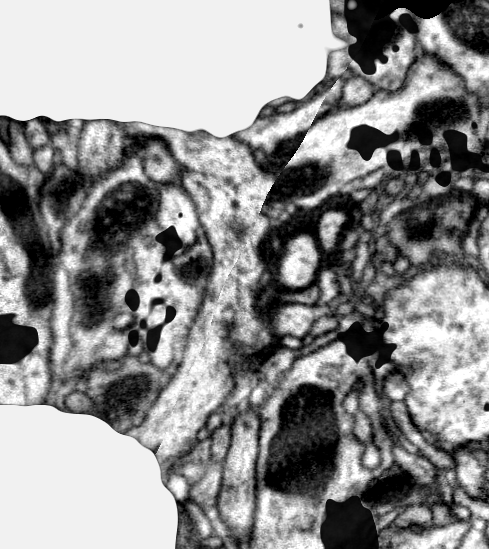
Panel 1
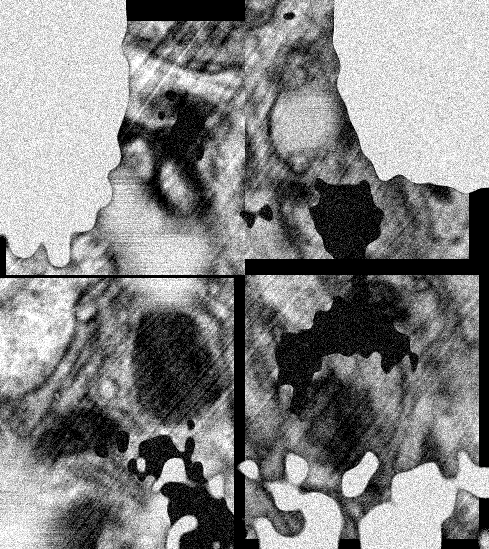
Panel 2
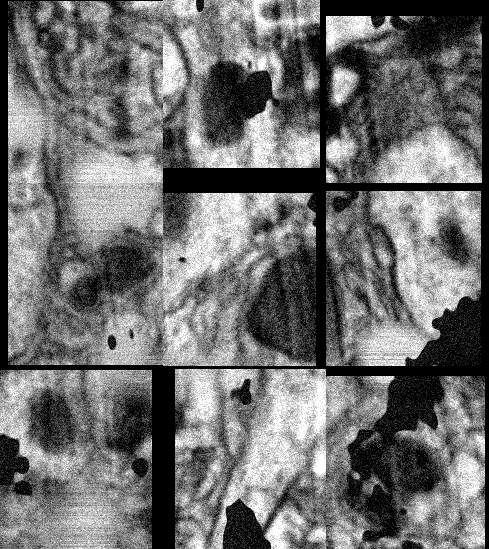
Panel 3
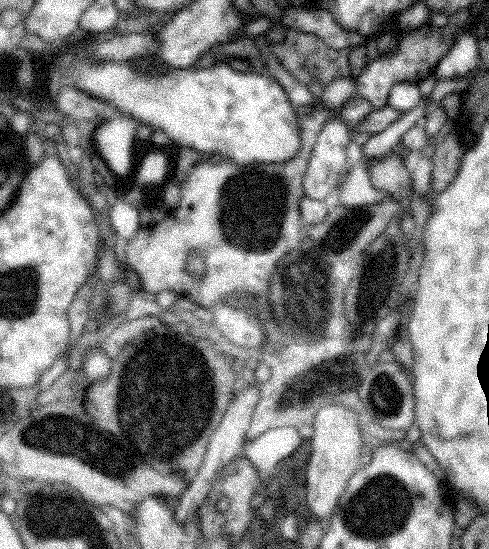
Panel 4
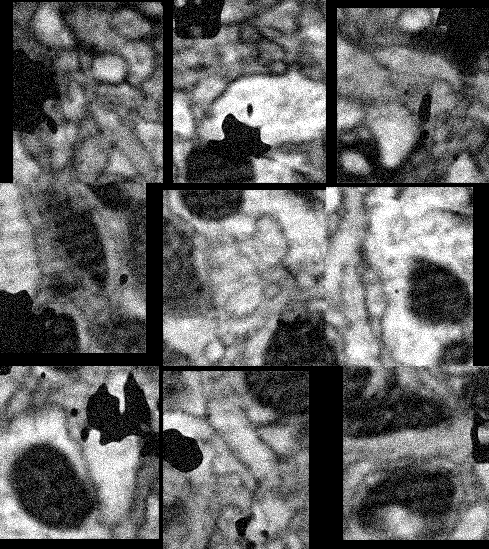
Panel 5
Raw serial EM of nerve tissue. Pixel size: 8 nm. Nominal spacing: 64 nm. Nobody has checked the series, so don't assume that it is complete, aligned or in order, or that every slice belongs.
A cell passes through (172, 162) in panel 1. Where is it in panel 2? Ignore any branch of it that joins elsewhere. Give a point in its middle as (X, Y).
(296, 72)

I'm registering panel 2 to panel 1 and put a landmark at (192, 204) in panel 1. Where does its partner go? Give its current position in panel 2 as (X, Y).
(272, 120)

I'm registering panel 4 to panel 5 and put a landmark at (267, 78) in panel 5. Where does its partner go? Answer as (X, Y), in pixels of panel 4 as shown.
(250, 79)

